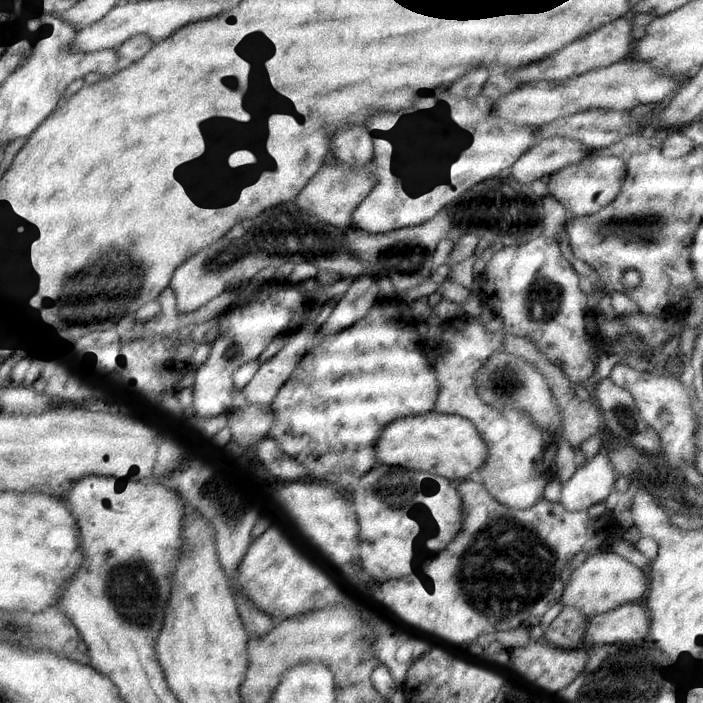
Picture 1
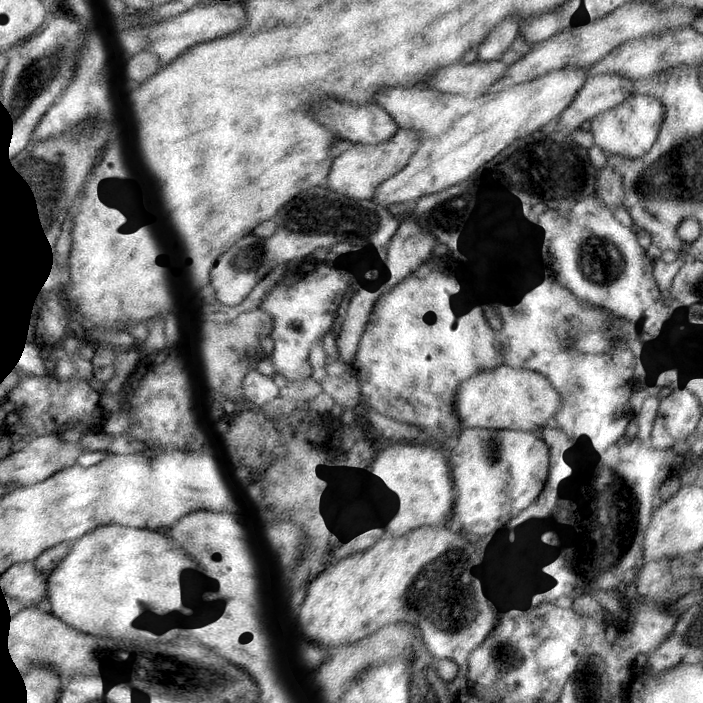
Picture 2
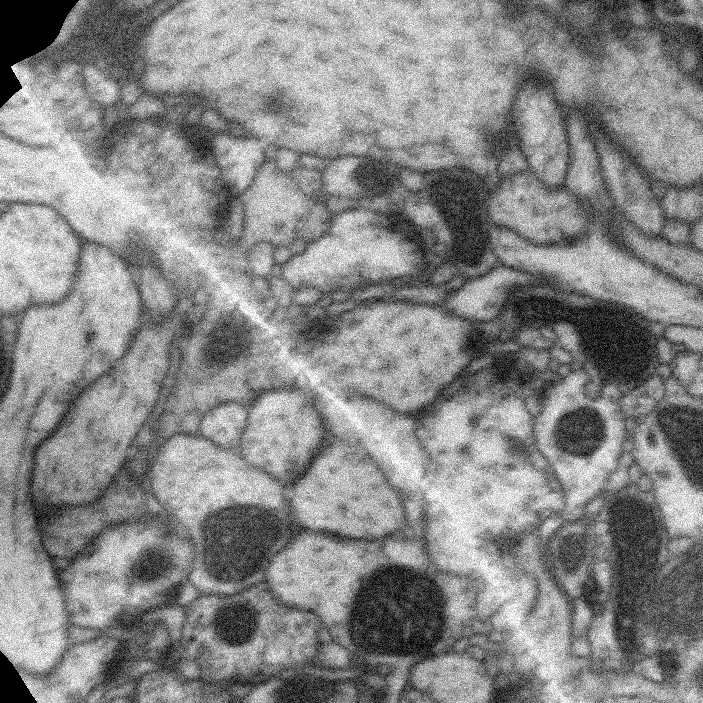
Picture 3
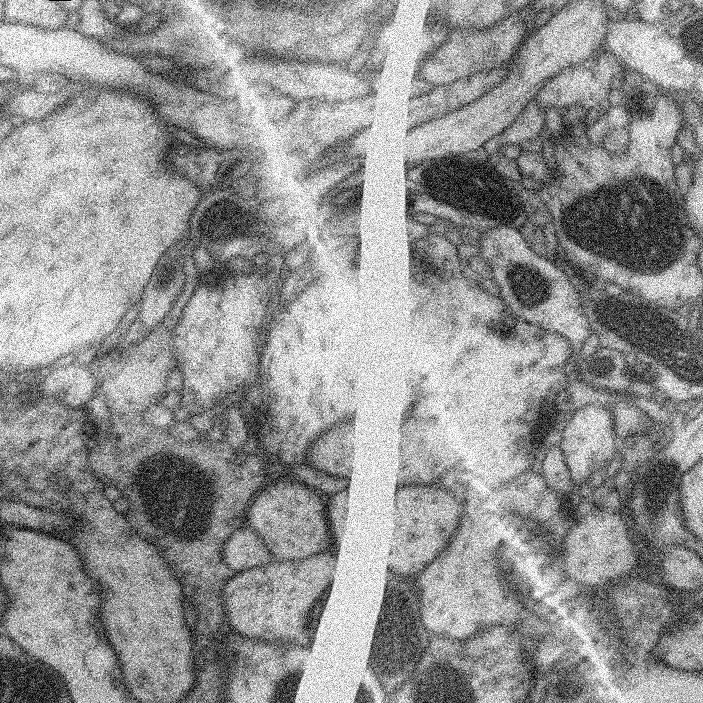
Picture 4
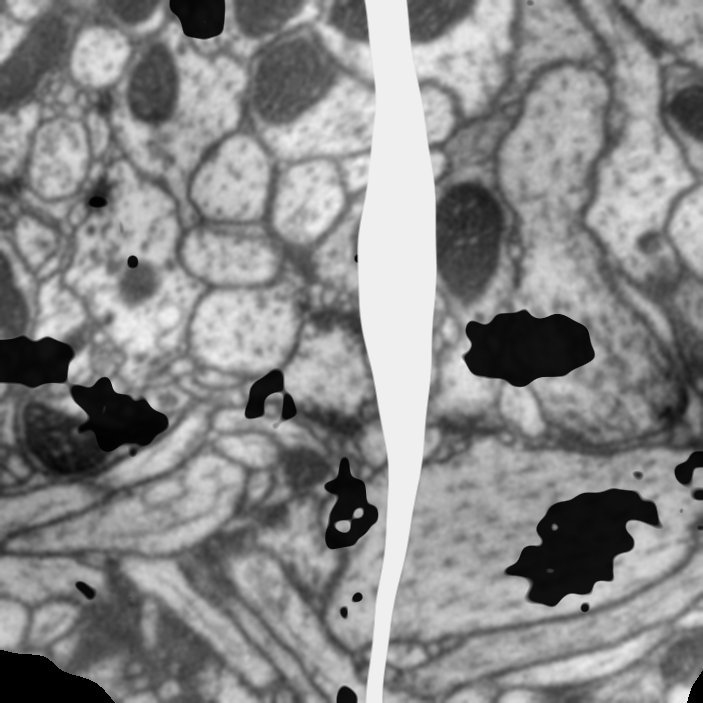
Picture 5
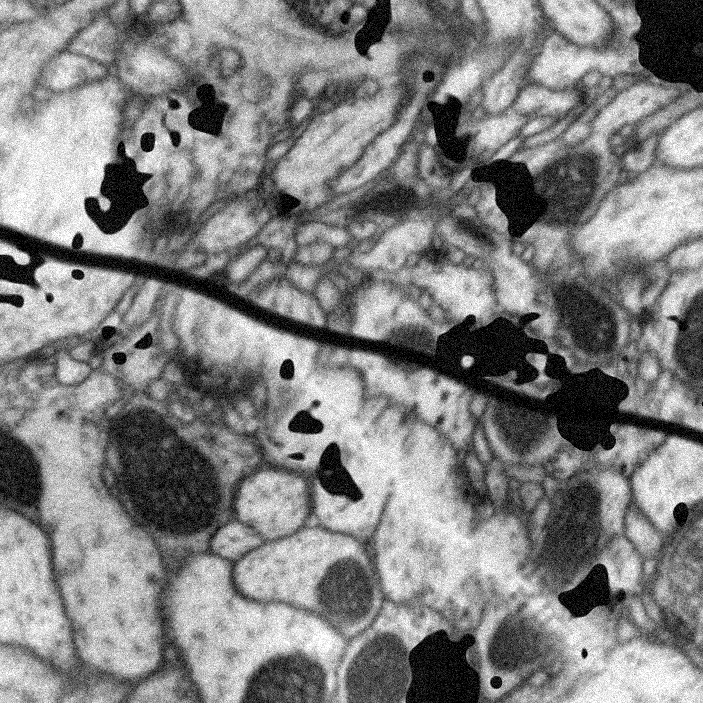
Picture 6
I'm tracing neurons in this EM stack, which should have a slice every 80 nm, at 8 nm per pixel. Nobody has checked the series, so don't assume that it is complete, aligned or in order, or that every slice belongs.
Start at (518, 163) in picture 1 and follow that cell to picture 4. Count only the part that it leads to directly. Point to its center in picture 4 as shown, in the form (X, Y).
(527, 126)

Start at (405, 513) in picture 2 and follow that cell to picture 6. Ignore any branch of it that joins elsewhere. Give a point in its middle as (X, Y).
(276, 504)

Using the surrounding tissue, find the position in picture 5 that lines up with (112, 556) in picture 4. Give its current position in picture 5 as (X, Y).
(545, 197)

